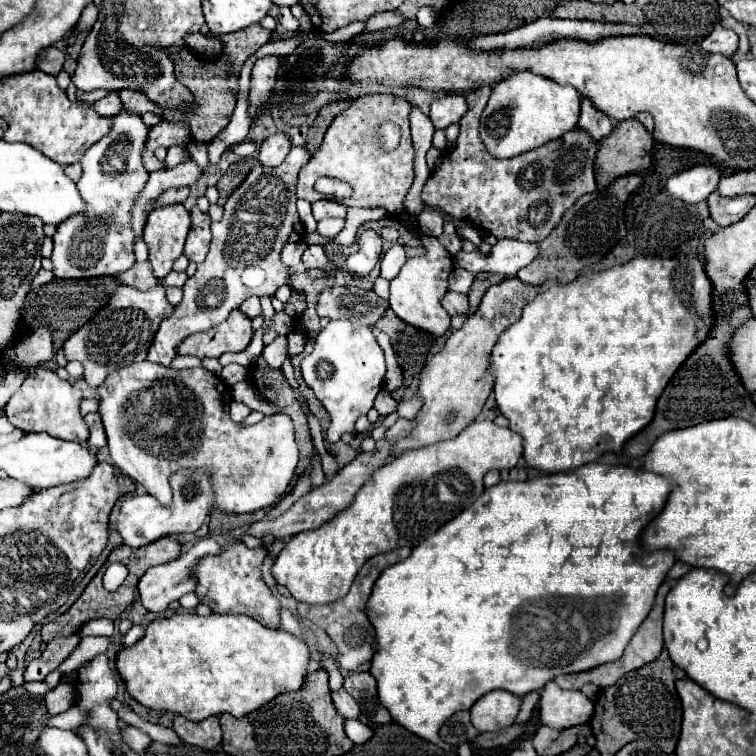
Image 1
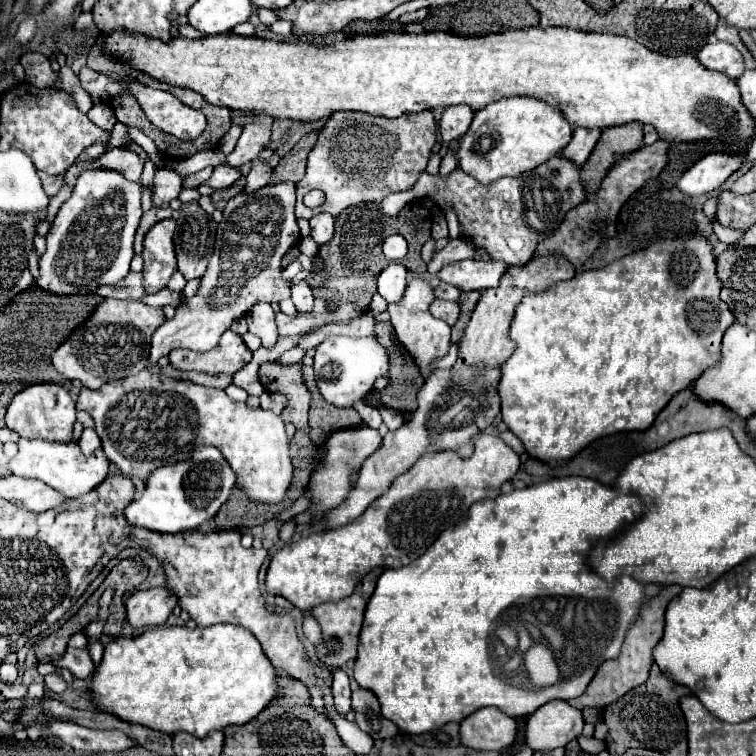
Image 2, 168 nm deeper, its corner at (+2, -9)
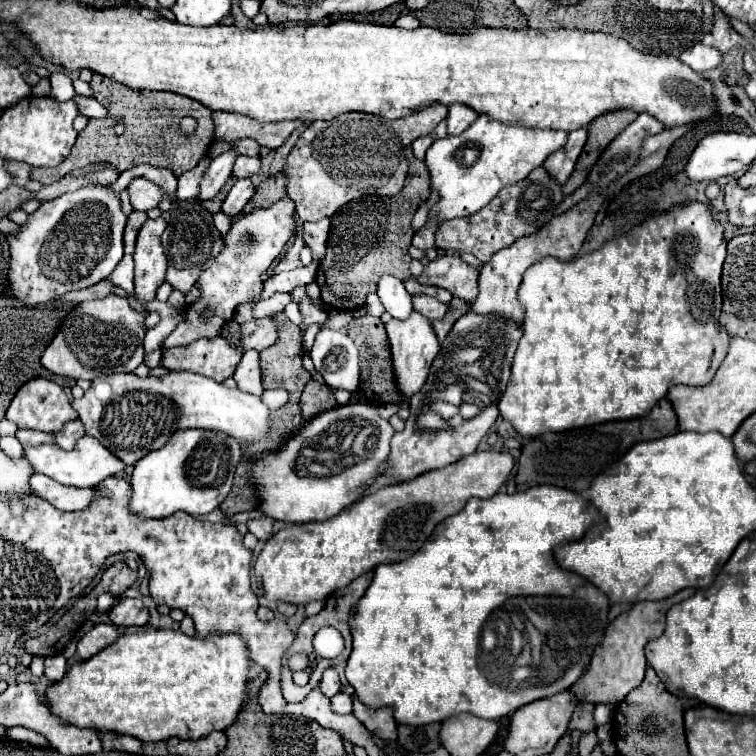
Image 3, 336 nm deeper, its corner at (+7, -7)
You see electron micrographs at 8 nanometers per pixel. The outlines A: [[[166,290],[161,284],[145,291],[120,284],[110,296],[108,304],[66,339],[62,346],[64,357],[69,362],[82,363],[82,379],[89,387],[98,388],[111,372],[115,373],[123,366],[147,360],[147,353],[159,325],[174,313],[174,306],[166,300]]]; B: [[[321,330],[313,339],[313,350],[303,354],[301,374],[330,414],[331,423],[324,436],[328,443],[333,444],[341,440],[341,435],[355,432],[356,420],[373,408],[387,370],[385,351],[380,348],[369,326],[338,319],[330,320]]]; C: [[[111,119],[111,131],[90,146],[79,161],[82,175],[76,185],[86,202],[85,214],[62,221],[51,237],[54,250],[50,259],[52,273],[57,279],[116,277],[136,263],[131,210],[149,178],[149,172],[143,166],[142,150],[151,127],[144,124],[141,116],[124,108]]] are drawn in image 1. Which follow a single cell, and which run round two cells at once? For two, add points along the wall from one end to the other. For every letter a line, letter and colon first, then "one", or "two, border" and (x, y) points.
A: one
B: one
C: one

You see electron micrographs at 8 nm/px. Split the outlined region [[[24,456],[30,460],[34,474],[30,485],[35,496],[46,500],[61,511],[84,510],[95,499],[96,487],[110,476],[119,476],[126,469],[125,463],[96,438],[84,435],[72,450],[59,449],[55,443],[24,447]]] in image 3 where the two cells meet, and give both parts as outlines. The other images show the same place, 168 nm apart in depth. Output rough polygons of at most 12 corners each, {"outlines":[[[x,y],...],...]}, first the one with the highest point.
{"outlines":[[[96,438],[24,447],[34,473],[76,488],[126,469]],[[34,473],[35,496],[61,511],[84,510],[96,487],[76,488]]]}

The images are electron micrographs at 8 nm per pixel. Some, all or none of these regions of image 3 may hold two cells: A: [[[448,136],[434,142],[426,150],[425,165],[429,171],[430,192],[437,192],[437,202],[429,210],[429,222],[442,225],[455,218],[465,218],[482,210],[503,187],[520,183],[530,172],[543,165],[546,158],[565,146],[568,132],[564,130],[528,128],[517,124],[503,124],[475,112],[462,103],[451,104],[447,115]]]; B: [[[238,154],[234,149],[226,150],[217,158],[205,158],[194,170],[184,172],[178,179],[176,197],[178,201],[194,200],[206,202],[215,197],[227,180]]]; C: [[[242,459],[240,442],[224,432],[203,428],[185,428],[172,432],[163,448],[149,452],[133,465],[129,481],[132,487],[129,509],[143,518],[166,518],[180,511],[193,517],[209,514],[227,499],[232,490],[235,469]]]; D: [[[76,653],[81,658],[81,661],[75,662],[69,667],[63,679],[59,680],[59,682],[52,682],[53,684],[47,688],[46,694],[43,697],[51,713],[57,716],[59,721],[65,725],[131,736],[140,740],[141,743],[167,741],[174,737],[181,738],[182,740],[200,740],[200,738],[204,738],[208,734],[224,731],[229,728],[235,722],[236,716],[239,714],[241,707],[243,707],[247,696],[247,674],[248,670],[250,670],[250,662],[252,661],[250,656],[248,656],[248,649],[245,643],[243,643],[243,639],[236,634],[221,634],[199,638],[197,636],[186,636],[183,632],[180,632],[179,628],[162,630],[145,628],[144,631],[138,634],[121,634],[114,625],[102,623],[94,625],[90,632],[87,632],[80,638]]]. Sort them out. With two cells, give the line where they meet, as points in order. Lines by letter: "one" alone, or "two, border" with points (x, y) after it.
A: two, border (480, 115), (467, 129), (456, 135), (449, 135)
B: two, border (210, 159), (199, 181), (196, 198)
C: one
D: two, border (122, 635), (92, 656), (81, 660)

